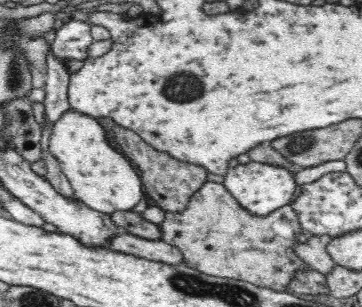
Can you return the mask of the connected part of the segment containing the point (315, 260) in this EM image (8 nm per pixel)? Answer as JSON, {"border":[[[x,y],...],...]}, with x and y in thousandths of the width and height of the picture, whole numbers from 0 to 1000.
{"border":[[[909,762],[851,765],[851,788],[815,801],[815,827],[831,837],[867,883],[903,899],[931,863],[901,818],[901,801],[914,775]]]}

